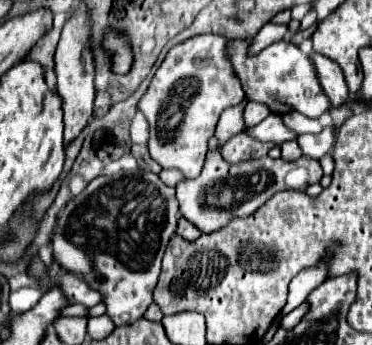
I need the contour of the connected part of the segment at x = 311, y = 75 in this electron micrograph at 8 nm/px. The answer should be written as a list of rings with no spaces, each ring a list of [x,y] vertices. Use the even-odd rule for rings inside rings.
[[[231,41],[229,59],[237,69],[237,75],[241,77],[241,85],[247,91],[245,95],[251,101],[269,105],[273,113],[283,115],[289,111],[299,111],[307,117],[321,117],[331,109],[331,103],[319,85],[311,57],[291,41],[277,41],[253,57],[247,55],[247,41]]]

